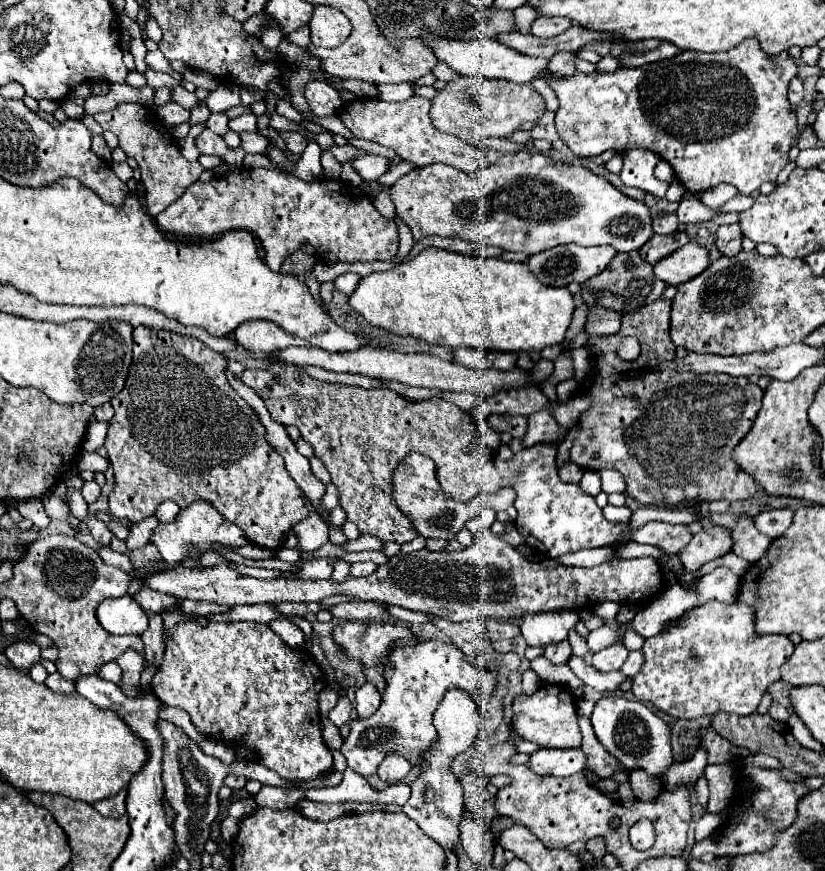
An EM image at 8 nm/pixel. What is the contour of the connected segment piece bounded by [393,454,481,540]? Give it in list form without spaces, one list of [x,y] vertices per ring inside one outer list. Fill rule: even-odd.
[[[409,454],[407,460],[403,460],[395,474],[393,474],[393,486],[395,486],[395,500],[397,506],[401,510],[405,510],[405,514],[409,514],[409,518],[413,520],[415,528],[419,530],[421,536],[425,538],[443,538],[443,540],[453,540],[455,534],[465,526],[465,522],[481,512],[475,510],[477,506],[469,502],[457,502],[457,500],[449,500],[437,480],[435,480],[435,464],[433,460],[429,460],[427,456],[421,454]]]

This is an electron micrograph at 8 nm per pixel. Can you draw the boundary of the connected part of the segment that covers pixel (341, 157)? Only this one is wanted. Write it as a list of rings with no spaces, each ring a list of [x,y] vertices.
[[[345,144],[345,146],[331,146],[329,152],[339,160],[339,162],[347,162],[347,160],[353,160],[353,156],[361,156],[359,150],[355,150],[353,146]]]

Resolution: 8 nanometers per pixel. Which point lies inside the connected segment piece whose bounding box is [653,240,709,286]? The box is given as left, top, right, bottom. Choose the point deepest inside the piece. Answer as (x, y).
(686, 263)

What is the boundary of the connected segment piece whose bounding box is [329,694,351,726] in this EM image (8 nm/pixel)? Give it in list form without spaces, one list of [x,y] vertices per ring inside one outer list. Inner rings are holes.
[[[341,694],[335,708],[329,712],[329,720],[335,720],[335,724],[339,726],[339,720],[349,720],[349,714],[351,714],[351,702],[347,694]]]

